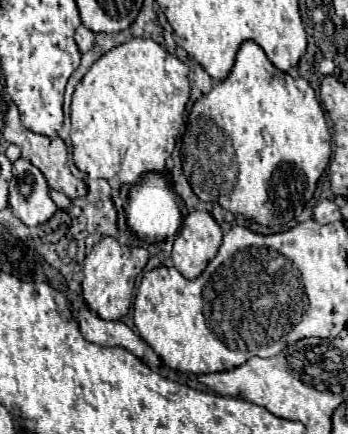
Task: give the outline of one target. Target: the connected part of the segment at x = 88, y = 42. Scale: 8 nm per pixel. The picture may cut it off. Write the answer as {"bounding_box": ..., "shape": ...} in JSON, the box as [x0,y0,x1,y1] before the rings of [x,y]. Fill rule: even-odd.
{"bounding_box":[74,26,94,52],"shape":[[[78,26],[74,40],[76,40],[80,52],[88,52],[94,46],[94,32],[90,32],[86,26]]]}

